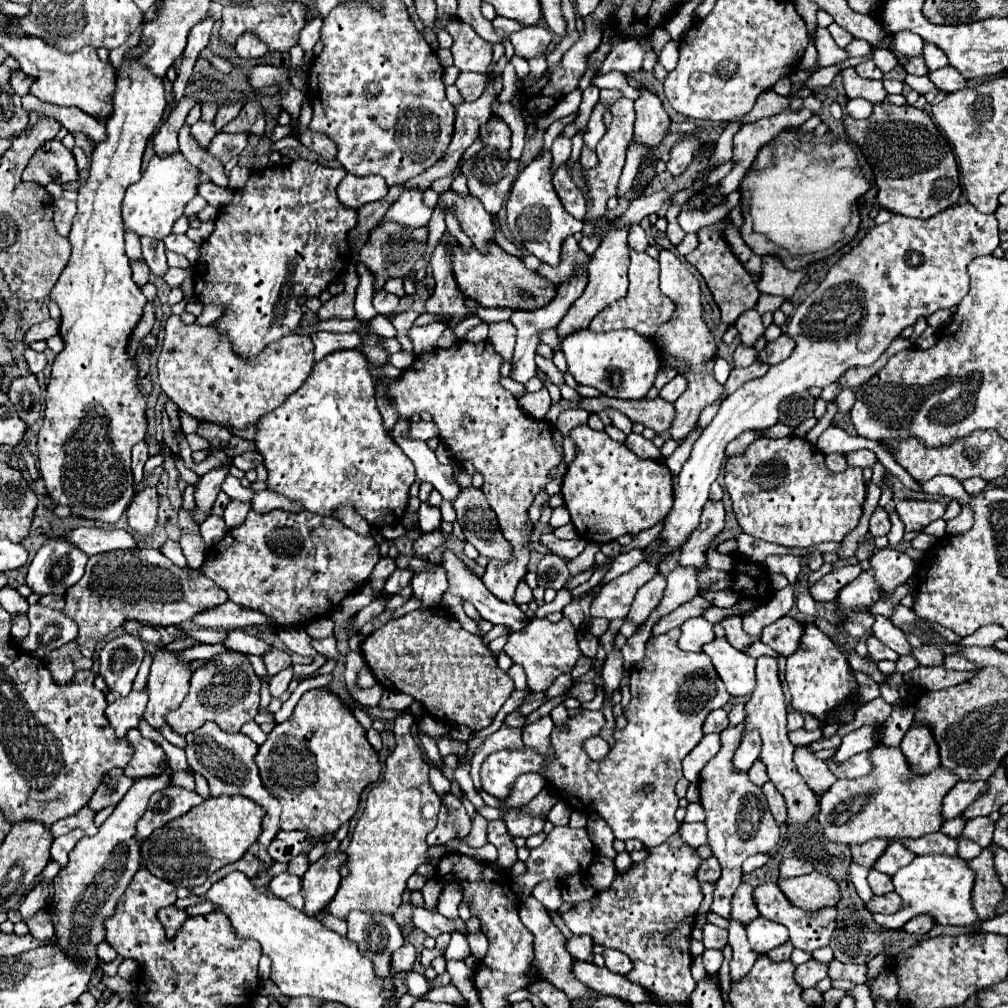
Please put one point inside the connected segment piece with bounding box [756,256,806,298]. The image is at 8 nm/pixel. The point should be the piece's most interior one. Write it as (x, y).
(778, 281)

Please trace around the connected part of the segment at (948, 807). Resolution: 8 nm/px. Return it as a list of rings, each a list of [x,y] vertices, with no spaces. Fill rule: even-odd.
[[[958,782],[944,798],[944,818],[956,818],[964,812],[980,794],[988,790],[986,782]]]

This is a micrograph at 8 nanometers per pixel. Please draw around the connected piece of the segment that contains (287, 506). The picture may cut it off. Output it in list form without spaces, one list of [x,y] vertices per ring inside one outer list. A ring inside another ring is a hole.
[[[262,490],[262,492],[256,492],[254,498],[252,498],[252,504],[254,504],[254,510],[256,512],[272,512],[276,508],[280,510],[304,510],[304,506],[296,500],[288,500],[286,496],[278,494],[278,492],[272,492],[272,490]]]

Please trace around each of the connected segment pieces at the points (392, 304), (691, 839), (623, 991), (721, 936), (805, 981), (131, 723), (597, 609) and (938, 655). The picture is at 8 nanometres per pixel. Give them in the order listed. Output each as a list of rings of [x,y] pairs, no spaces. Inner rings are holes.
[[[384,288],[374,294],[374,308],[376,308],[376,312],[380,312],[384,316],[396,314],[398,312],[398,302],[400,302],[400,298],[396,294],[386,292]]]
[[[696,822],[696,824],[680,824],[680,836],[686,844],[698,848],[698,846],[704,846],[708,842],[708,830],[706,830],[706,824],[704,822]]]
[[[576,960],[572,972],[582,984],[588,984],[592,990],[596,990],[600,994],[616,996],[630,1004],[652,1002],[652,998],[648,998],[648,992],[644,992],[644,988],[640,988],[640,984],[632,984],[626,976],[614,974],[608,968],[598,968],[594,964]]]
[[[706,924],[702,928],[702,932],[704,932],[702,942],[704,942],[706,948],[714,948],[714,950],[724,950],[726,948],[726,944],[728,944],[728,932],[726,930],[722,930],[714,924]]]
[[[810,960],[810,962],[796,968],[796,982],[802,988],[812,988],[814,984],[818,984],[826,976],[828,976],[828,964],[822,964],[816,960]]]
[[[132,690],[128,696],[116,696],[116,692],[110,692],[106,700],[106,716],[112,728],[116,730],[118,738],[126,736],[130,728],[138,728],[140,720],[144,718],[144,708],[148,702],[146,690]]]
[[[640,562],[630,572],[608,582],[600,590],[596,600],[592,602],[592,608],[590,608],[592,618],[608,618],[608,620],[626,618],[628,608],[632,606],[632,600],[634,600],[638,588],[642,588],[654,574],[658,574],[656,564]]]
[[[922,646],[920,650],[914,650],[912,656],[920,662],[920,666],[942,666],[944,664],[944,654],[936,648]]]

